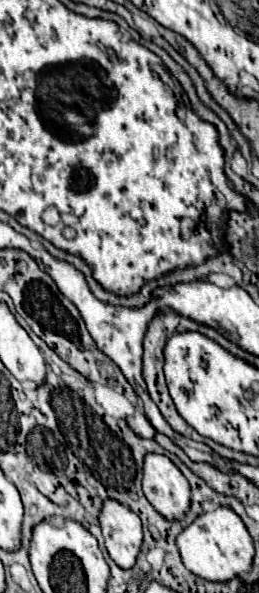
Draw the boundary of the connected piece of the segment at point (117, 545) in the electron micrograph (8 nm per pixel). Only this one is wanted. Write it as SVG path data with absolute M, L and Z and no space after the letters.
M108 499L100 513L100 527L112 561L120 569L132 569L142 547L142 525L138 515L122 507L122 503Z

